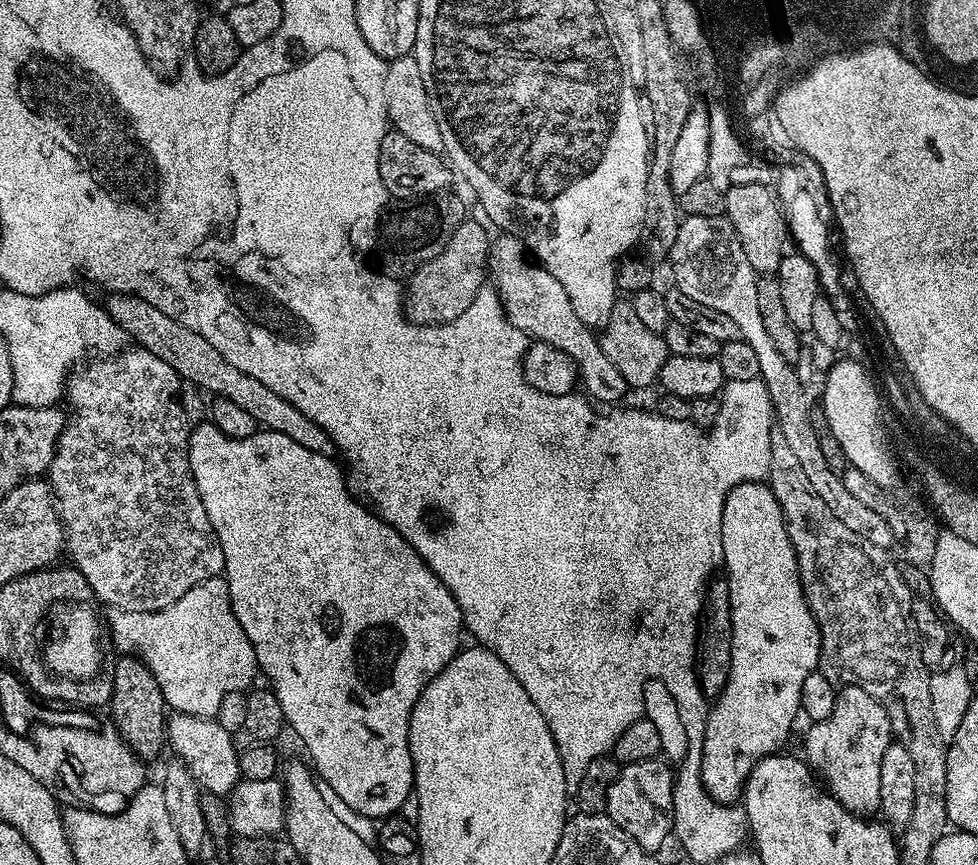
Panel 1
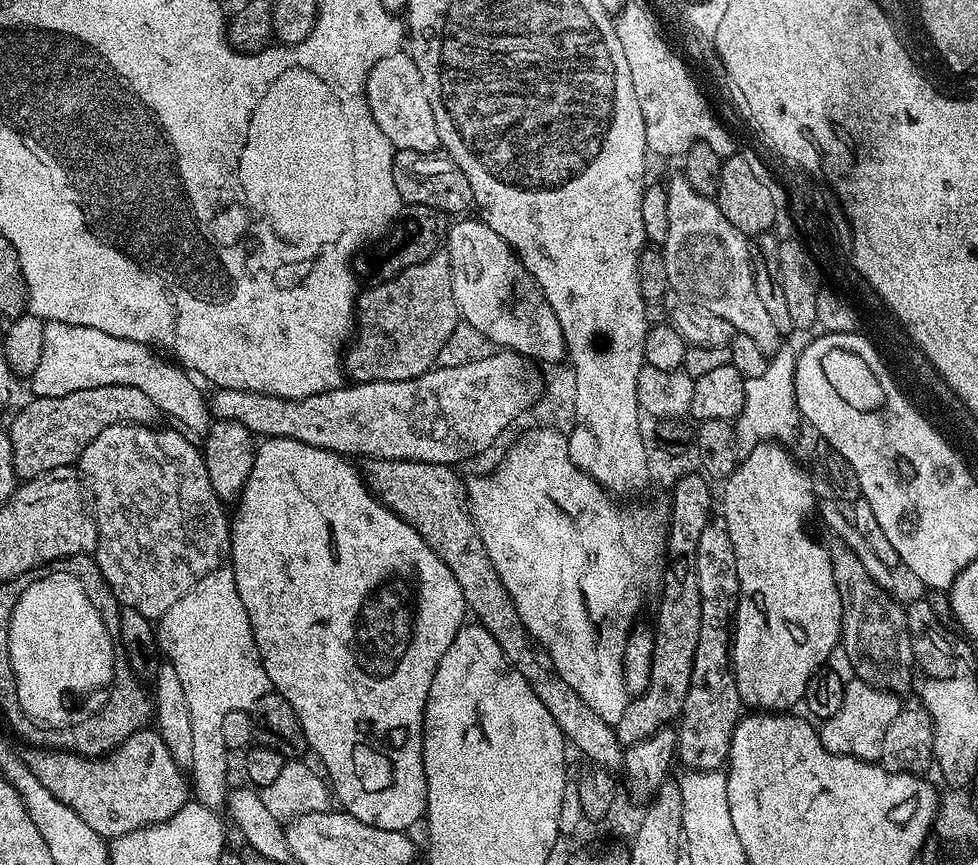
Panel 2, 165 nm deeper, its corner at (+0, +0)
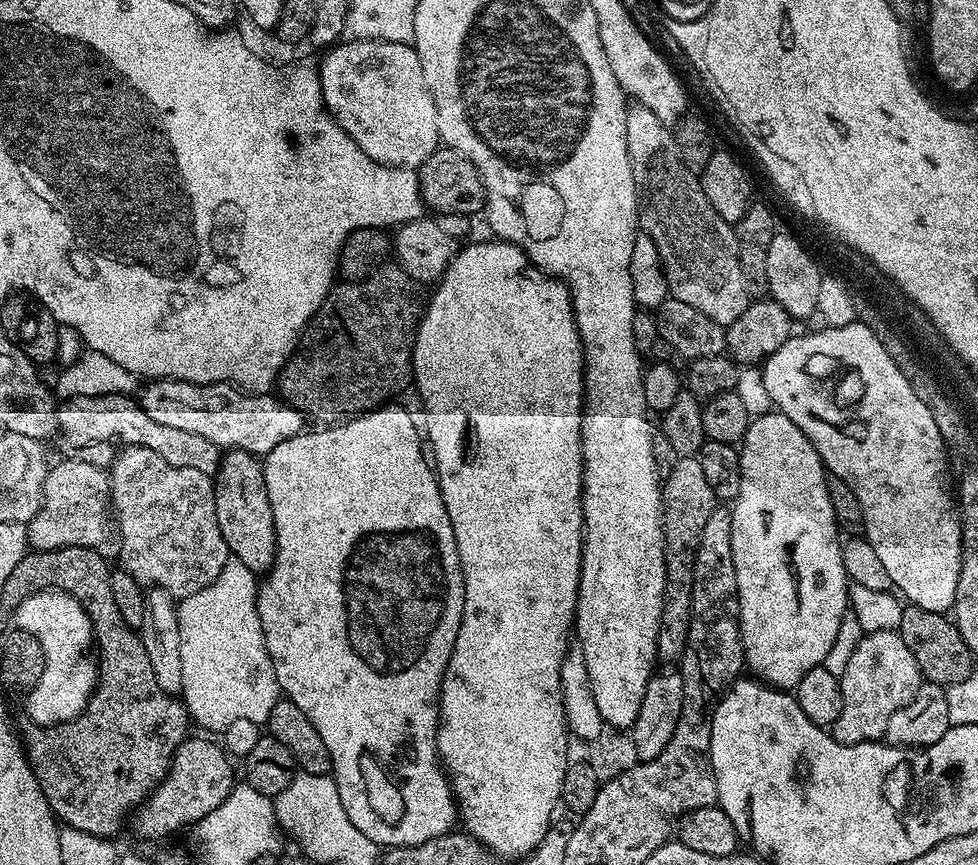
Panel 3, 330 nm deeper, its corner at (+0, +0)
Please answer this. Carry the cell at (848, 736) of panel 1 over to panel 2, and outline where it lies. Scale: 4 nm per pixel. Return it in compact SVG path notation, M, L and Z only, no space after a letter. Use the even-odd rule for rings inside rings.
M854 679L844 686L842 706L834 718L819 725L820 741L826 750L843 756L857 756L859 760L879 761L882 754L882 737L886 726L898 718L902 707L901 697L884 688L875 688L864 680Z

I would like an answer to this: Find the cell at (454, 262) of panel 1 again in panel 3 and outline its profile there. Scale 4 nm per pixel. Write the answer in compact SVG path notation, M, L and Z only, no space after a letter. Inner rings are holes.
M381 266L372 273L371 276L365 276L359 282L337 282L333 284L330 291L326 294L326 298L322 302L322 306L318 306L318 310L308 321L308 325L304 327L302 333L302 342L297 343L295 352L288 357L284 364L284 369L280 371L278 377L278 396L285 404L290 404L300 412L312 416L316 420L324 420L325 425L331 426L337 422L343 421L345 418L355 417L357 414L363 414L377 406L383 406L397 399L399 392L409 391L412 379L412 344L416 340L416 328L420 325L420 317L424 315L426 307L426 292L423 287L410 274L406 274L399 266Z

